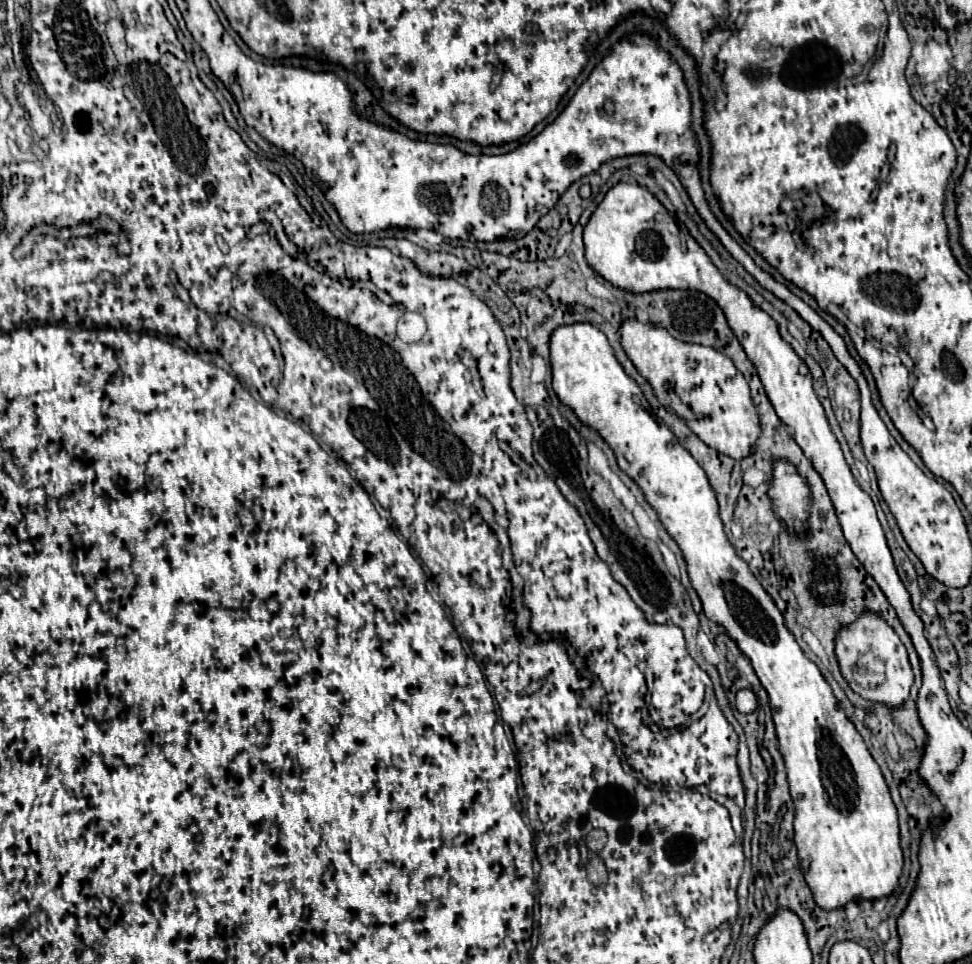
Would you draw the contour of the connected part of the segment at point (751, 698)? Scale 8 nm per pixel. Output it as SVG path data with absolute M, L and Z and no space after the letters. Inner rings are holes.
M739 690L737 692L737 700L735 700L735 706L741 714L749 714L757 708L757 698L753 694L753 690Z

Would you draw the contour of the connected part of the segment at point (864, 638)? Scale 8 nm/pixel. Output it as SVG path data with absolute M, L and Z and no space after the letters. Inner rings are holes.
M863 614L855 624L851 624L849 628L843 628L839 632L839 636L837 636L835 654L837 654L837 660L839 660L841 672L847 678L853 692L861 694L867 700L885 702L889 706L899 706L899 704L903 704L907 700L909 688L913 684L913 670L911 670L911 664L907 660L907 650L901 644L899 636L879 616ZM863 654L873 654L875 660L885 662L885 682L883 682L881 688L861 688L861 684L855 680L855 668L857 668L857 662L859 662L859 658Z

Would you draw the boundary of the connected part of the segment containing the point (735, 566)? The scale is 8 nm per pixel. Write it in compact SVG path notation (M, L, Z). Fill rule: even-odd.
M577 322L561 326L557 332L553 332L551 370L553 390L559 400L573 408L583 424L595 428L601 434L601 438L615 452L619 468L643 490L645 500L659 514L659 520L669 536L679 544L687 562L691 584L701 598L707 618L721 624L729 632L741 652L751 660L761 686L769 694L769 706L779 738L779 752L787 766L787 782L795 802L795 846L799 850L805 882L809 884L815 902L825 910L833 910L845 906L849 900L875 900L891 894L903 870L903 852L899 846L897 808L889 796L887 782L871 758L861 734L845 716L845 710L837 702L825 676L815 662L803 654L795 636L785 626L785 618L775 606L773 598L727 540L723 520L719 518L717 496L707 480L705 470L697 464L689 450L679 444L669 426L651 412L643 390L623 370L607 336L593 324Z

